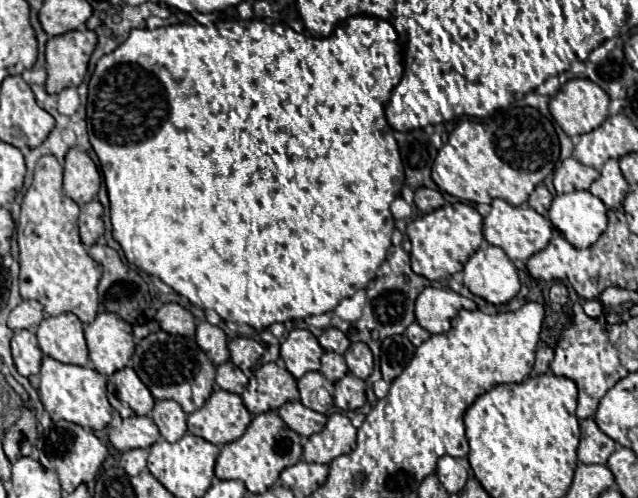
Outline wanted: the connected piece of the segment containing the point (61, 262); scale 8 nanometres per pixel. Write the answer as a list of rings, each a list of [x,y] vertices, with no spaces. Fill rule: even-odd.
[[[54,155],[40,157],[34,181],[24,195],[16,227],[20,245],[20,295],[22,299],[36,299],[50,315],[74,313],[82,323],[90,323],[99,310],[96,287],[102,269],[94,259],[90,259],[80,241],[76,223],[80,209],[68,195],[64,195],[62,171],[64,167]]]

